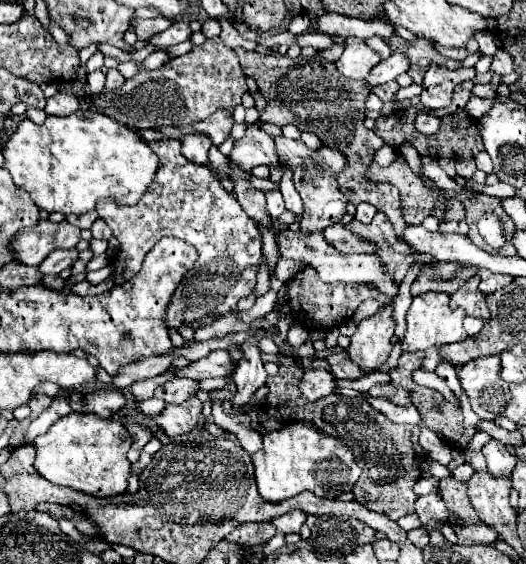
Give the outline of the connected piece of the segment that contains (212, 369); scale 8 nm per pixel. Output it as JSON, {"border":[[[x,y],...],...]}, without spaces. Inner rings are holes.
{"border":[[[216,350],[210,352],[206,358],[192,362],[186,368],[176,368],[176,366],[168,366],[164,372],[172,372],[176,376],[182,378],[192,378],[192,380],[204,380],[204,378],[226,378],[230,374],[234,374],[234,364],[230,360],[230,354],[226,350]]]}

